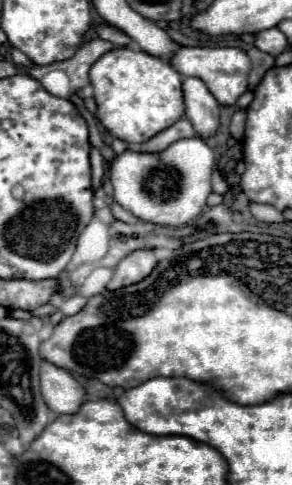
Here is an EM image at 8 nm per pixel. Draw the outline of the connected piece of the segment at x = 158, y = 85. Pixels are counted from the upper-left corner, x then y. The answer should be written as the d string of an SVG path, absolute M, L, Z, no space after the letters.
M116 47L104 53L90 69L90 83L94 88L97 119L114 137L126 143L144 143L184 117L182 75L168 61L144 51Z

